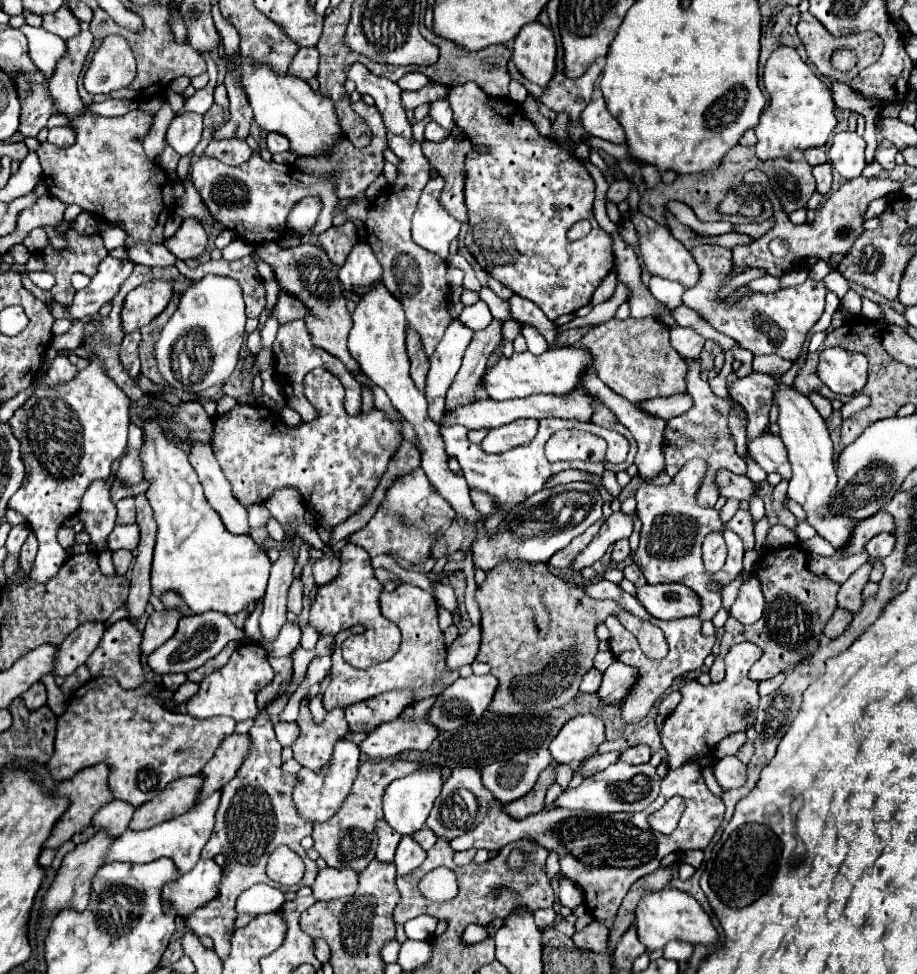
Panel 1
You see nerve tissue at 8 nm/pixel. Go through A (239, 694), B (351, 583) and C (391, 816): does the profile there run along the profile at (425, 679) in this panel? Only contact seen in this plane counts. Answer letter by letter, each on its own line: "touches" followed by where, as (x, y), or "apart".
A: apart
B: touches (363, 632)
C: apart

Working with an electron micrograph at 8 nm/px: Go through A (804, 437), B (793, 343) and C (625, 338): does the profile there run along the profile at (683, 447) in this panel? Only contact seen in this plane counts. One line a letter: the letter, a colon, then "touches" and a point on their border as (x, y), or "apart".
A: apart
B: apart
C: touches (687, 375)

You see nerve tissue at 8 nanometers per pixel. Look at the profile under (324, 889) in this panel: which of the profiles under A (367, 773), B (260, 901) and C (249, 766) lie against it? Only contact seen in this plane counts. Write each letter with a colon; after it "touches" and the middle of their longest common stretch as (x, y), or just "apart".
A: touches (344, 868)
B: apart
C: touches (315, 877)

